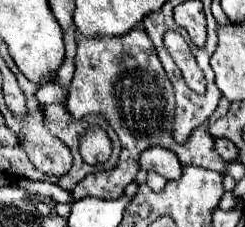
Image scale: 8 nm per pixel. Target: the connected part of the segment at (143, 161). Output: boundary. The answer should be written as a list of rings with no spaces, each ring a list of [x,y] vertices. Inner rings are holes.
[[[162,147],[146,149],[146,153],[142,153],[140,157],[140,167],[146,171],[160,173],[166,179],[178,179],[182,175],[182,165],[178,157],[170,149],[162,149]]]

